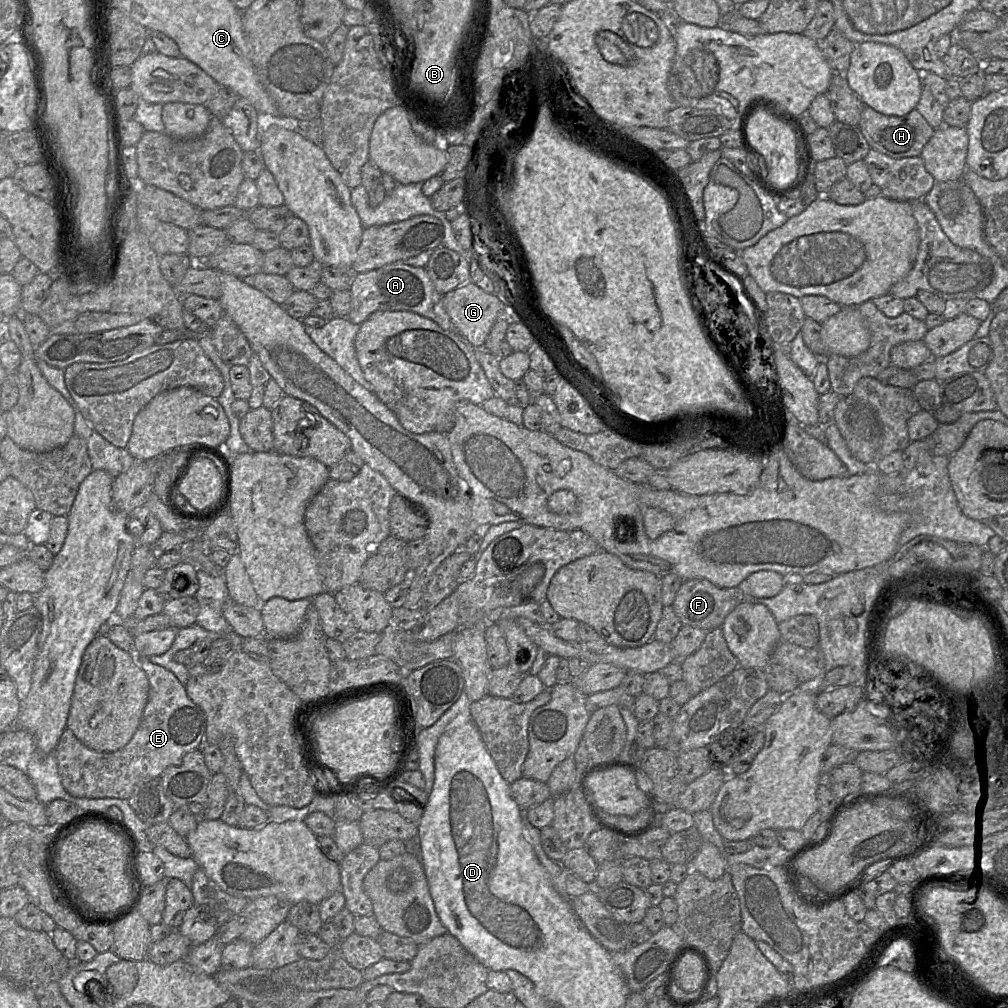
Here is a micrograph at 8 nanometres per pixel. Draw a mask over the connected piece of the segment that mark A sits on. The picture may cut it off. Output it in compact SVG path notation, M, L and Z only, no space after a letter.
M397 261L368 272L354 274L349 291L351 311L347 318L354 324L360 325L377 311L408 311L433 320L446 331L456 332L456 327L443 306L443 295L436 290L424 267L414 267L404 261Z

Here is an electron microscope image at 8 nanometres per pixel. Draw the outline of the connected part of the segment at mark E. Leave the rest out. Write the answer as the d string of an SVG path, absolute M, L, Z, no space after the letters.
M136 656L136 661L146 673L149 681L148 700L138 728L130 741L114 752L95 751L85 746L74 733L65 728L54 751L58 771L65 790L78 798L119 798L128 800L135 785L142 779L160 778L170 765L177 765L189 751L201 749L205 742L206 717L203 710L187 695L185 686L169 670L152 663L145 656Z

